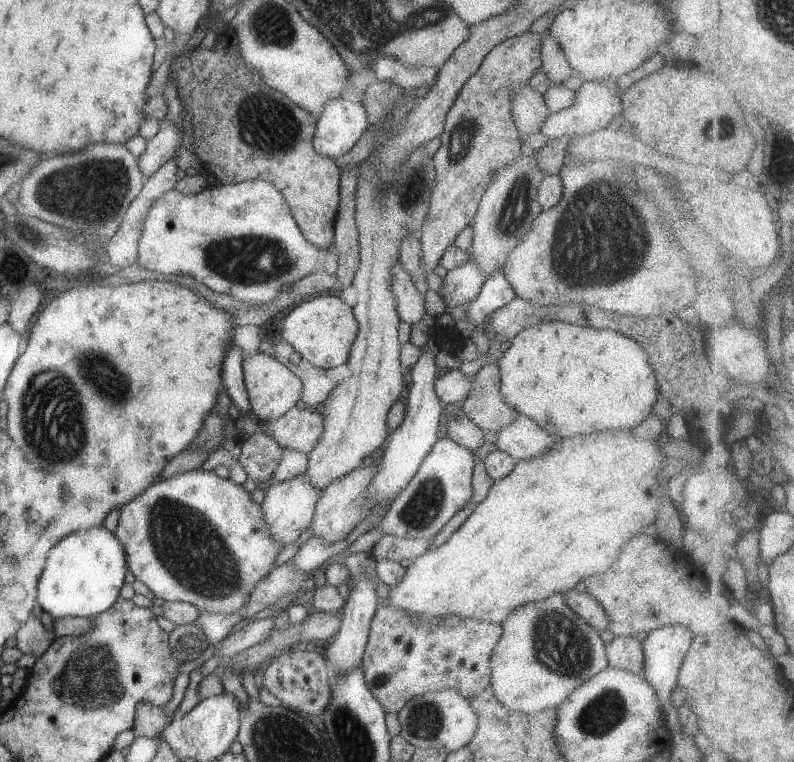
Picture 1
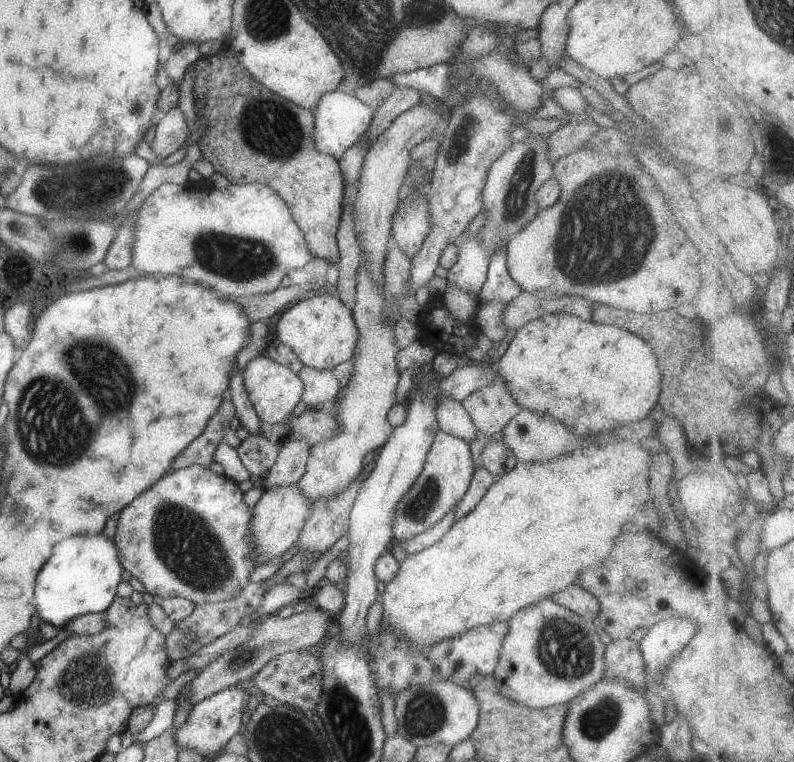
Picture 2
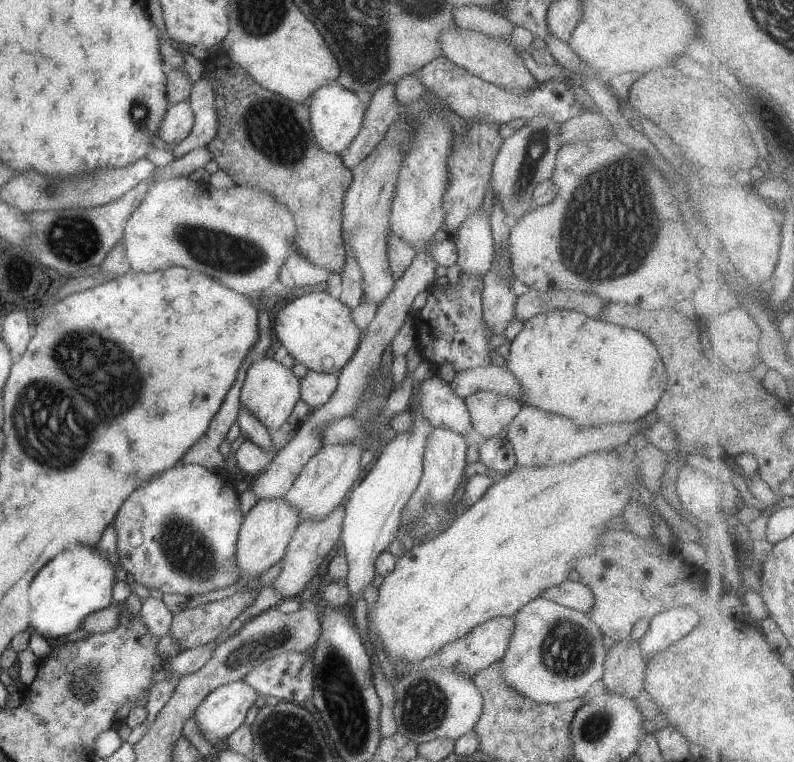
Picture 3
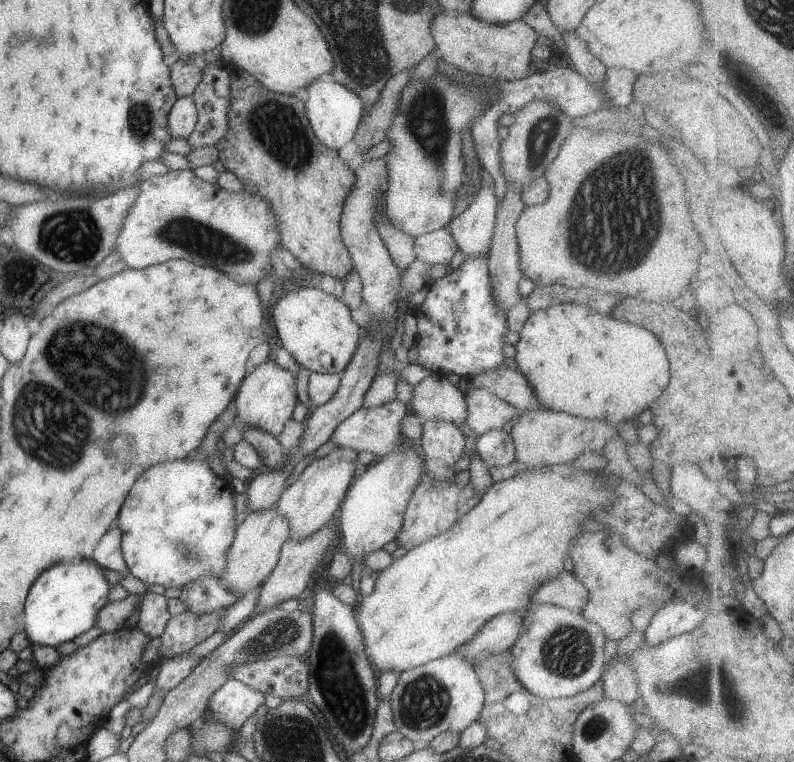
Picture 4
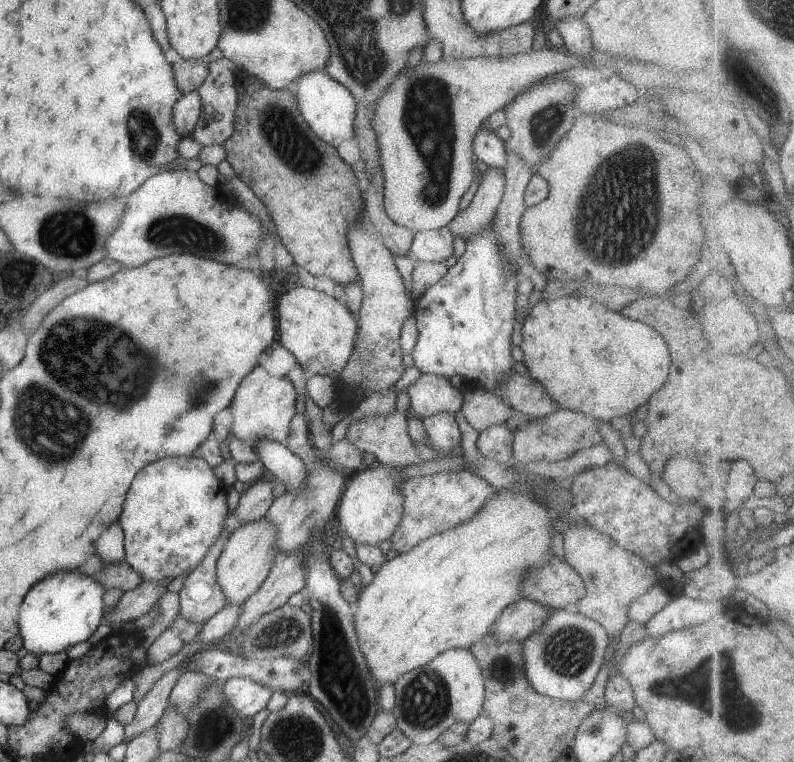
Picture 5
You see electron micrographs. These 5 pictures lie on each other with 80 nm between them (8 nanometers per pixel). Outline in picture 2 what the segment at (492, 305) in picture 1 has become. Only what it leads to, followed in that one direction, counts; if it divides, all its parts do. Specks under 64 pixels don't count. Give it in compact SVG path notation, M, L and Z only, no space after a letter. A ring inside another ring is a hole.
M499 244L495 248L495 252L490 255L490 264L484 284L474 297L475 302L477 302L475 310L478 310L483 302L491 302L491 300L510 302L521 294L521 288L515 282L510 282L505 265L505 250L506 244Z

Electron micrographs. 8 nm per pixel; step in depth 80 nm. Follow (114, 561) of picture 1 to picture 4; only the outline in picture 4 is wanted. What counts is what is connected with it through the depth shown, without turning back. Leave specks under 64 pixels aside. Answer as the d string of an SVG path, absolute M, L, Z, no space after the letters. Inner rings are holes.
M91 559L63 560L45 568L31 584L23 604L23 632L30 646L56 648L95 626L95 614L107 603L109 586L101 567Z

